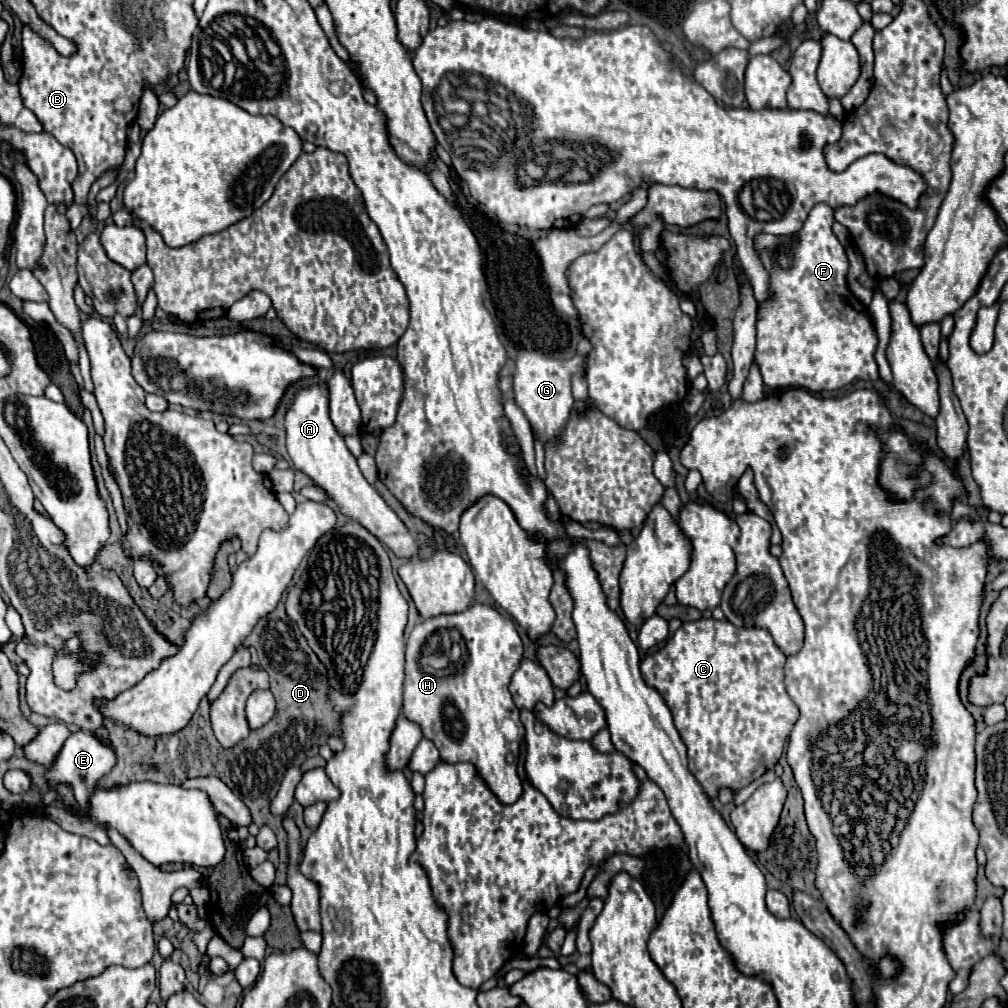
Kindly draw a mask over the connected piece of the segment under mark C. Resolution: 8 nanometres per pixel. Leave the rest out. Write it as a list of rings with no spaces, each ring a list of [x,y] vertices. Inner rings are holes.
[[[700,618],[696,622],[684,622],[676,634],[666,642],[666,646],[656,652],[654,656],[646,656],[642,660],[642,674],[646,678],[648,684],[652,684],[666,700],[666,704],[670,706],[672,710],[672,716],[676,718],[676,728],[688,748],[688,770],[694,774],[694,778],[700,782],[700,786],[704,788],[704,794],[714,800],[718,798],[718,790],[720,788],[730,788],[732,792],[738,792],[740,788],[752,784],[754,780],[758,780],[762,774],[766,774],[766,770],[770,770],[778,758],[782,756],[782,750],[784,750],[784,742],[788,740],[788,734],[792,730],[792,726],[796,724],[798,720],[798,708],[796,704],[792,702],[792,698],[788,696],[786,692],[786,686],[784,686],[784,662],[786,662],[786,656],[780,652],[780,648],[774,644],[772,636],[762,630],[762,628],[734,628],[732,622],[728,620],[714,620],[714,618]]]

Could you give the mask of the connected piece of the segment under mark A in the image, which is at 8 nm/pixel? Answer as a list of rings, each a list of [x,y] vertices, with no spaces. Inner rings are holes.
[[[314,384],[298,388],[294,400],[284,416],[286,426],[286,446],[292,458],[294,470],[308,474],[318,486],[322,486],[328,496],[340,506],[340,510],[358,520],[366,530],[370,530],[380,542],[384,542],[396,556],[414,558],[418,556],[416,538],[408,532],[404,522],[394,514],[394,510],[382,500],[382,496],[368,484],[360,472],[356,458],[344,444],[344,438],[336,432],[330,420],[330,396],[326,384]]]

